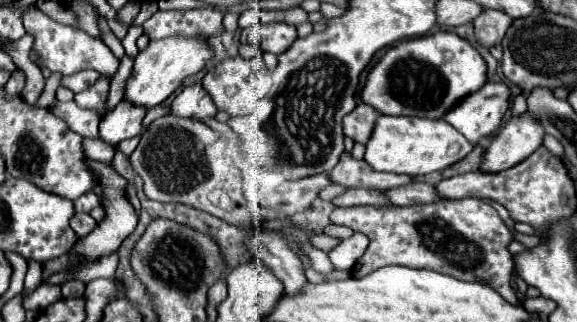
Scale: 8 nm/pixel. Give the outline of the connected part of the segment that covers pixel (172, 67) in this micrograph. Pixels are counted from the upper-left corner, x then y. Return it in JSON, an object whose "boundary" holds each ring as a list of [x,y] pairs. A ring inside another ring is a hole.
{"boundary":[[[166,37],[160,41],[150,41],[146,51],[140,51],[134,59],[132,73],[124,87],[124,101],[140,107],[154,107],[166,101],[180,85],[184,77],[198,73],[204,63],[212,57],[206,41],[188,41],[186,37]]]}

